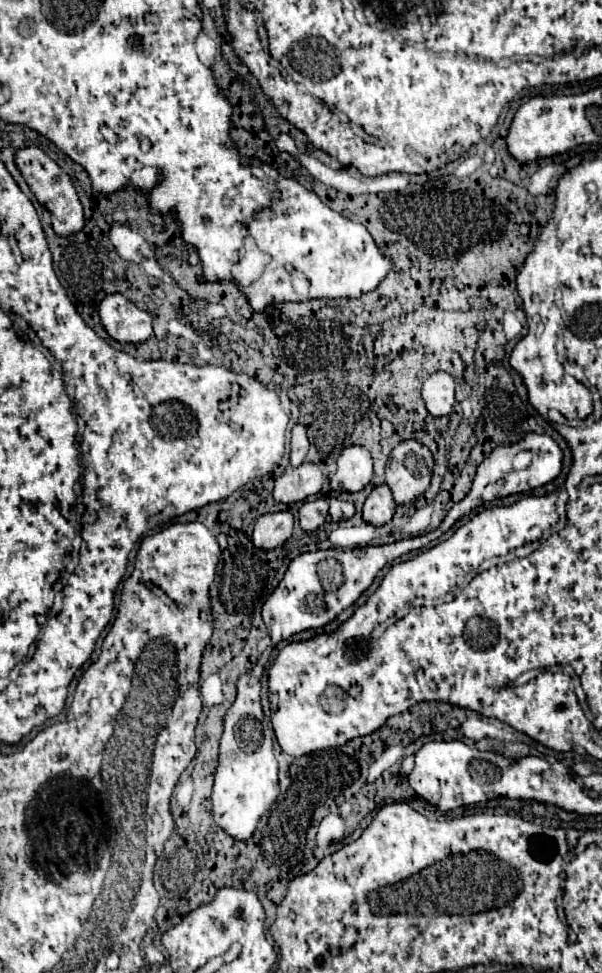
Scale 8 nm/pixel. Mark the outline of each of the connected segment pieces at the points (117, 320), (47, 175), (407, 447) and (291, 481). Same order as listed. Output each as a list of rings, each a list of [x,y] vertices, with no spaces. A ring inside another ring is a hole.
[[[120,293],[100,303],[100,319],[106,333],[120,343],[144,343],[152,337],[152,315]]]
[[[24,147],[18,149],[14,155],[14,163],[20,169],[20,173],[24,175],[30,191],[36,195],[38,203],[44,205],[50,213],[52,213],[52,227],[58,235],[72,235],[76,231],[82,229],[84,223],[84,211],[82,211],[82,203],[78,199],[78,193],[70,181],[70,177],[38,147]]]
[[[406,439],[398,443],[392,449],[390,459],[386,463],[386,485],[392,489],[396,503],[404,503],[404,505],[412,503],[420,493],[424,493],[424,489],[430,485],[432,467],[434,467],[434,459],[426,445],[422,445],[416,439]]]
[[[302,463],[296,469],[286,469],[274,487],[274,499],[282,503],[304,501],[310,495],[316,495],[324,485],[324,473],[316,463]]]

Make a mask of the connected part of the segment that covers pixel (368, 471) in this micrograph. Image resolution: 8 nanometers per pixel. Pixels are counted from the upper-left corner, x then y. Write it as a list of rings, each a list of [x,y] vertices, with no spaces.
[[[362,445],[346,447],[340,453],[336,465],[338,465],[336,473],[330,477],[330,487],[332,489],[354,493],[354,491],[364,489],[370,483],[372,475],[374,475],[372,455]]]

